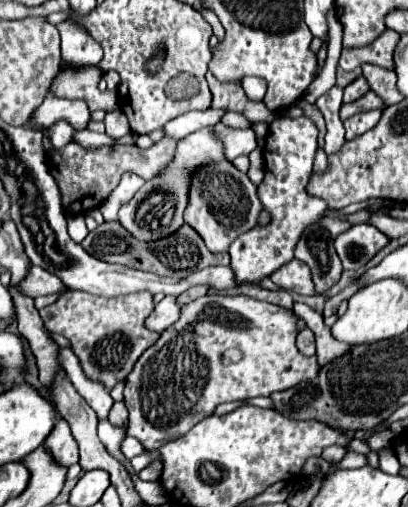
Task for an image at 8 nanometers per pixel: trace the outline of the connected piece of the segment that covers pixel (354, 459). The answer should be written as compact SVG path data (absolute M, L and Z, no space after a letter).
M350 451L349 455L345 455L345 457L340 463L336 464L334 467L331 467L326 472L325 476L326 477L329 476L329 474L332 474L333 472L335 472L335 470L357 469L365 465L367 465L367 457L365 454L355 453L355 452Z

